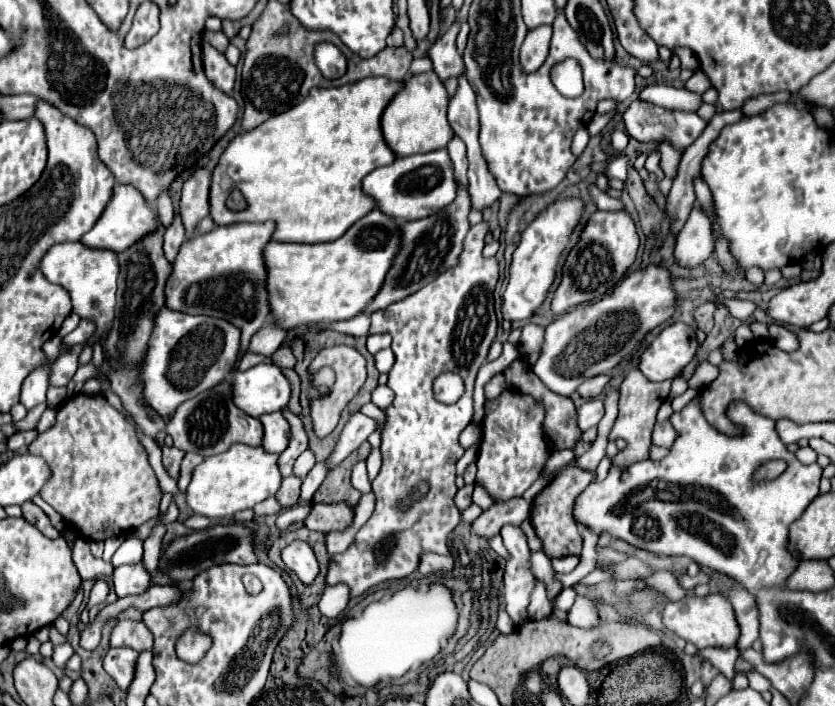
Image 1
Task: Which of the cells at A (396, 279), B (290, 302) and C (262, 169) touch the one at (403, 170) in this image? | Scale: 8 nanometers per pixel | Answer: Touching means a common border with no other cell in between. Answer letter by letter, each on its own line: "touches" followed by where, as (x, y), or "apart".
A: touches (436, 211)
B: touches (387, 215)
C: touches (366, 175)

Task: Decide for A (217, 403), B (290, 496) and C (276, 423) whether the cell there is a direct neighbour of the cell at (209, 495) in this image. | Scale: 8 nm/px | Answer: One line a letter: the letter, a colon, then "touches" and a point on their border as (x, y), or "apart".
A: touches (231, 445)
B: touches (278, 487)
C: touches (268, 451)

